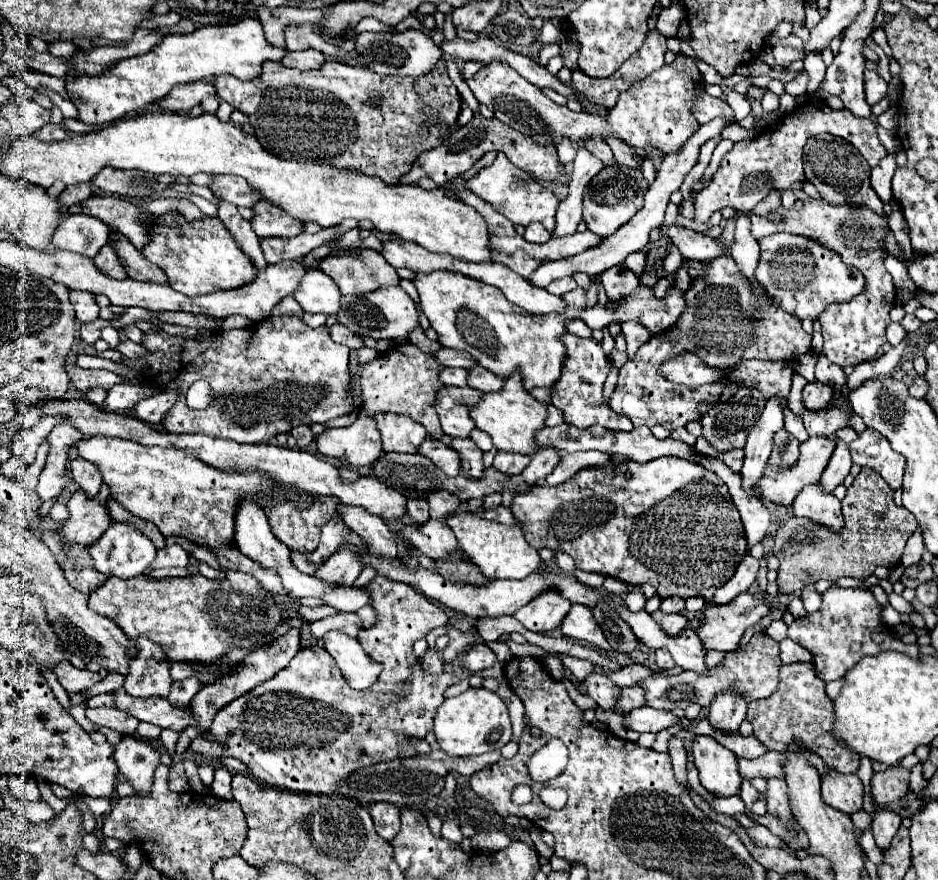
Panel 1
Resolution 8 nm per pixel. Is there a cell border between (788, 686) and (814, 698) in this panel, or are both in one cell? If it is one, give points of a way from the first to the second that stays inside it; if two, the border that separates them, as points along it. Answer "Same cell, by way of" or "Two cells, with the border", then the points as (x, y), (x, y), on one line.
Same cell, by way of (801, 690)

